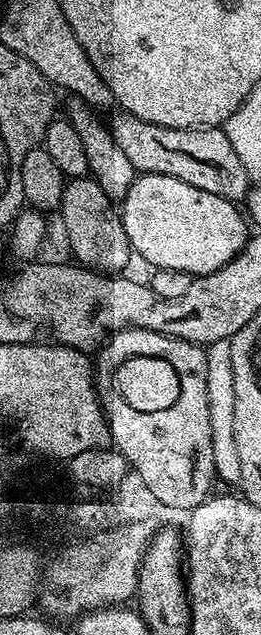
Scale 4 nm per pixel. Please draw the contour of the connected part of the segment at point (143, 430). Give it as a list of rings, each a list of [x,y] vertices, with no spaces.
[[[138,327],[112,332],[103,347],[130,351],[117,368],[98,366],[95,371],[112,446],[126,460],[132,474],[151,489],[162,508],[192,511],[210,498],[215,484],[206,348]]]

